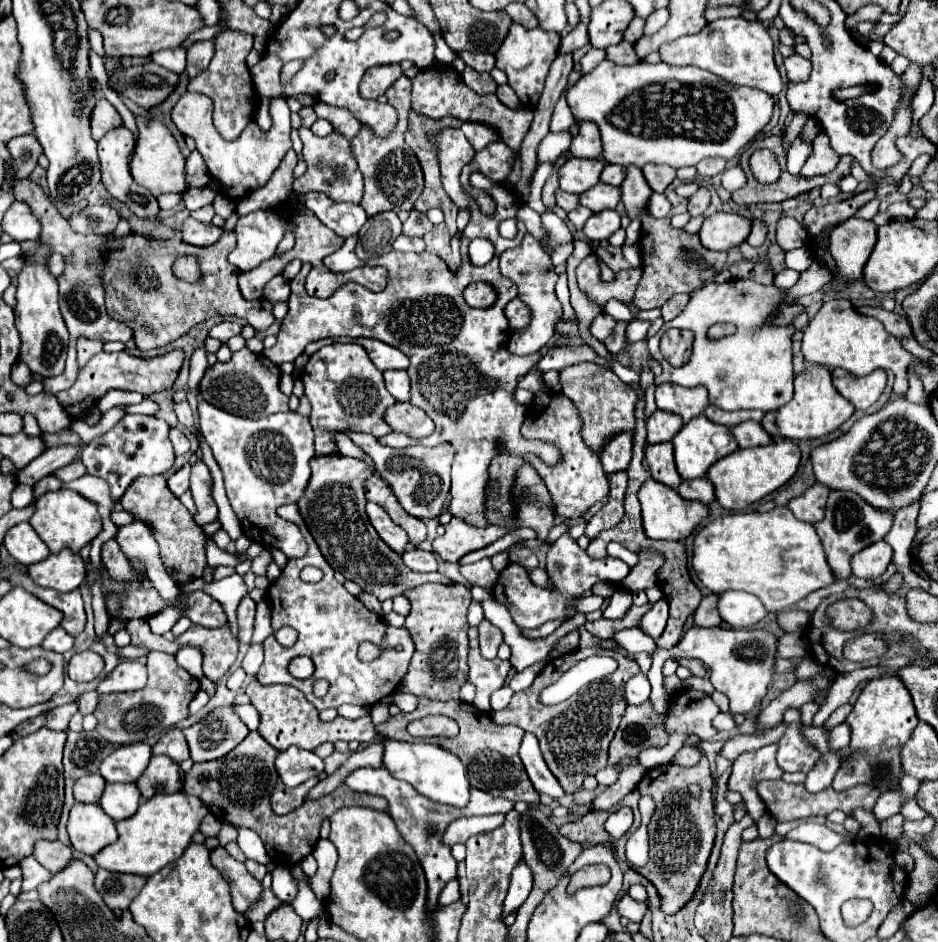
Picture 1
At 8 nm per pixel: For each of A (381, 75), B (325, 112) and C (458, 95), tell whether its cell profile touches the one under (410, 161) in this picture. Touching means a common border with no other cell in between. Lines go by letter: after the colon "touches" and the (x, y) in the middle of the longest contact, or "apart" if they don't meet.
A: touches (392, 84)
B: touches (356, 134)
C: touches (411, 94)

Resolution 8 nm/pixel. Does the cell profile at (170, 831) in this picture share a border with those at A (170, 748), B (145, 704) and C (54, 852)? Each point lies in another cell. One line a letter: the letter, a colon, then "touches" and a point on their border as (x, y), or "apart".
A: apart
B: apart
C: apart

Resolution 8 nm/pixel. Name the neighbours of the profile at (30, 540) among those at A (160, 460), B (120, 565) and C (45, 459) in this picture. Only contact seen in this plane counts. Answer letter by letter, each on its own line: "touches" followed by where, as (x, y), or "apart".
A: apart
B: apart
C: apart

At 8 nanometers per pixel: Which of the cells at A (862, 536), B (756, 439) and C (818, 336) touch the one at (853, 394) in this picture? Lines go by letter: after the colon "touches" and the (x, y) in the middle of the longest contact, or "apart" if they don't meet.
A: apart
B: apart
C: touches (857, 375)

